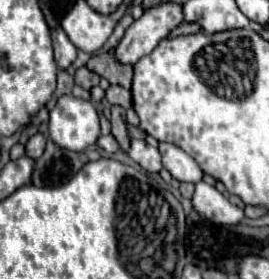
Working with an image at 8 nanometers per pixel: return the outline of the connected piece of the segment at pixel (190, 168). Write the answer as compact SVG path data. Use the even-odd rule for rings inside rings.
M159 143L159 153L163 157L163 167L177 179L177 181L189 181L197 183L203 177L201 167L197 161L187 155L183 149L179 149L173 143Z

